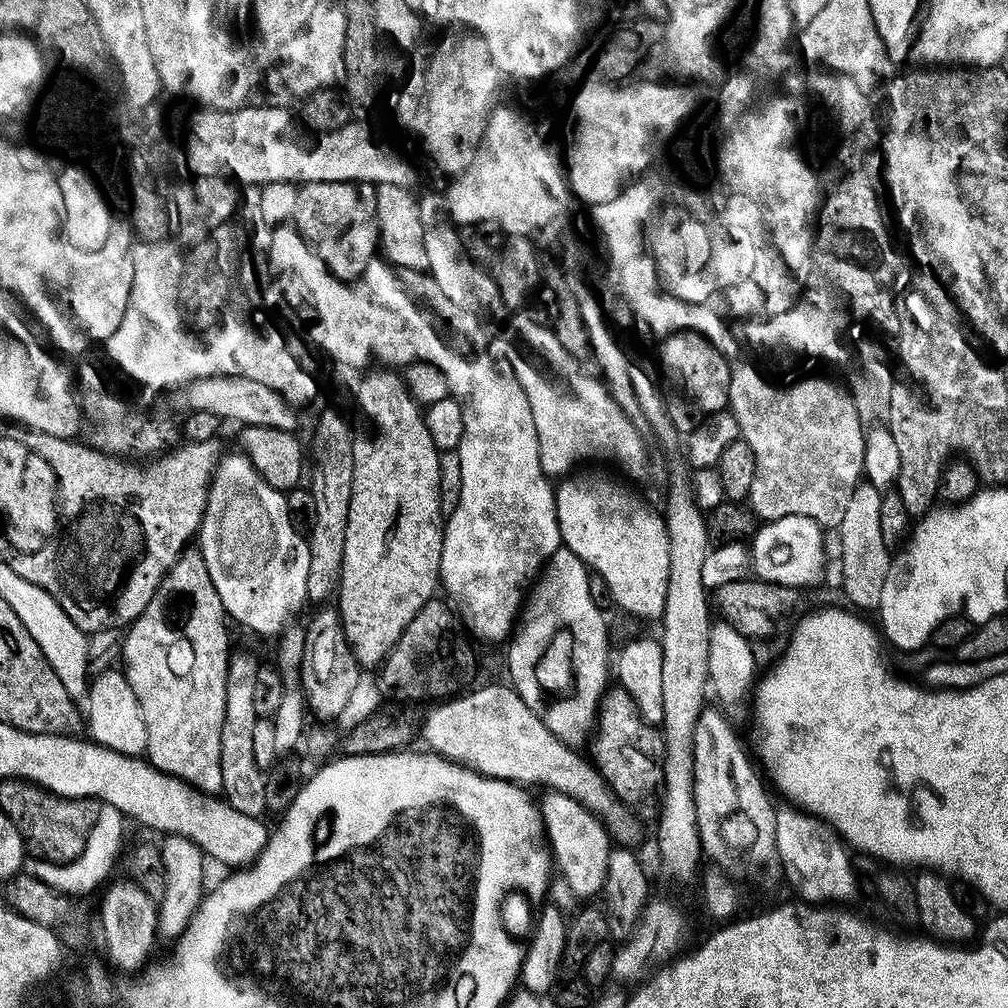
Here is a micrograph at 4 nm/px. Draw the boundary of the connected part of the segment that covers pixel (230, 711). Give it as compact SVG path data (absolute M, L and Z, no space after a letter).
M236 653L228 661L226 684L226 714L222 726L222 750L220 765L222 766L222 788L225 800L232 807L256 818L267 813L264 793L264 772L256 766L253 753L253 727L257 715L253 707L253 689L257 667L251 664L244 654Z

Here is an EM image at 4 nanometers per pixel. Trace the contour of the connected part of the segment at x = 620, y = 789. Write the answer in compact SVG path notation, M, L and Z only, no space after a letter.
M605 694L600 698L594 735L590 740L590 760L620 803L632 809L637 817L655 817L662 799L661 765L656 756L647 756L642 749L636 748L640 744L640 735L646 729L646 724L636 709L636 703L630 698L620 696Z

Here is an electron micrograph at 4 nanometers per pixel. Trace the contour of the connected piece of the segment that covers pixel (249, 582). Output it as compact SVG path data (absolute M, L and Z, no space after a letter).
M239 451L221 455L220 459L214 465L214 471L208 486L208 496L204 499L204 514L200 517L200 526L198 529L198 541L200 540L200 560L205 574L208 576L209 582L214 586L214 590L218 594L218 598L222 602L225 613L229 617L232 616L240 624L245 624L252 632L257 632L260 636L272 636L283 633L286 625L289 623L288 615L306 600L306 578L310 570L310 550L308 549L307 539L303 535L300 536L296 532L288 532L290 525L282 522L282 518L275 511L275 493L276 490L270 487L264 481L260 473L257 472L255 466L244 454Z

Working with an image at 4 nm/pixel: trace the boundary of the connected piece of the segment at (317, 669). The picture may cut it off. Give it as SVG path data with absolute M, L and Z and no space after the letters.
M335 607L320 608L304 628L304 649L300 663L300 689L307 711L317 716L317 721L332 722L348 708L356 687L360 684L362 670L352 657L344 629L340 627L340 614Z

